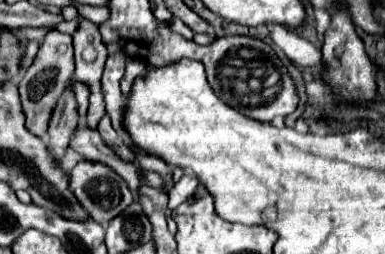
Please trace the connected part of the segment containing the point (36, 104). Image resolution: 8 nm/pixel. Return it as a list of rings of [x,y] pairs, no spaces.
[[[48,32],[48,36],[44,38],[44,42],[36,54],[36,62],[32,62],[32,66],[26,70],[22,82],[18,84],[22,108],[26,114],[26,128],[32,134],[36,134],[40,138],[46,134],[52,112],[56,108],[56,102],[58,102],[60,94],[64,90],[68,90],[68,82],[72,82],[72,78],[74,78],[72,38],[68,38],[60,32]]]

